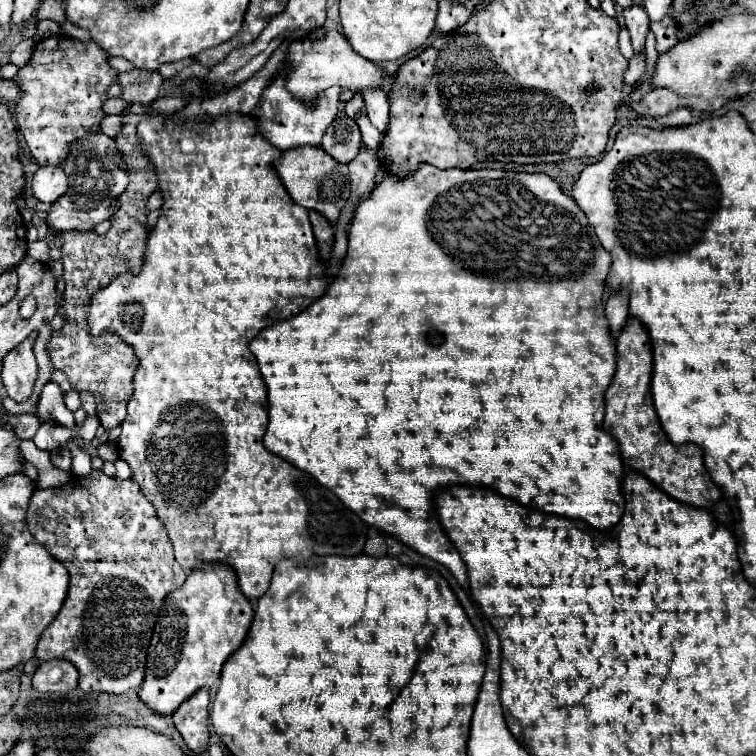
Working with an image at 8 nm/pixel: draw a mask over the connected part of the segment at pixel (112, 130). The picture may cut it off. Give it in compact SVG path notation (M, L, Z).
M108 115L108 117L102 121L102 131L104 131L108 137L112 137L112 139L118 137L118 133L122 131L122 127L124 127L124 119L122 119L122 117L116 117L116 115Z

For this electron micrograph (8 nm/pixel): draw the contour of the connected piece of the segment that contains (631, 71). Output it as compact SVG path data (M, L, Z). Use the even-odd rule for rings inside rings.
M634 55L630 61L628 61L628 69L624 71L624 83L626 85L632 85L632 81L636 83L642 75L646 73L646 55Z

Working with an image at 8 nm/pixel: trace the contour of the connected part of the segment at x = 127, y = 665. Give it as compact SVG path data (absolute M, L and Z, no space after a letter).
M94 469L88 477L72 479L62 487L38 489L30 499L26 513L28 531L48 549L70 573L68 597L56 619L44 629L36 647L40 663L48 659L66 659L78 669L78 687L84 693L122 695L144 681L146 651L152 629L158 619L164 597L182 587L186 571L176 563L172 545L160 525L152 503L144 497L136 481L116 479Z

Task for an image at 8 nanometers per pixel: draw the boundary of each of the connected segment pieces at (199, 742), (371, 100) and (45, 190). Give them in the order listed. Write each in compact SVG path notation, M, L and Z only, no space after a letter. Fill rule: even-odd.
M200 689L172 713L174 727L194 753L204 753L208 749L208 701L208 691Z
M360 89L358 91L364 97L366 113L378 131L384 131L388 127L388 97L384 89Z
M40 167L32 177L30 189L42 203L56 203L68 191L68 177L62 167Z

